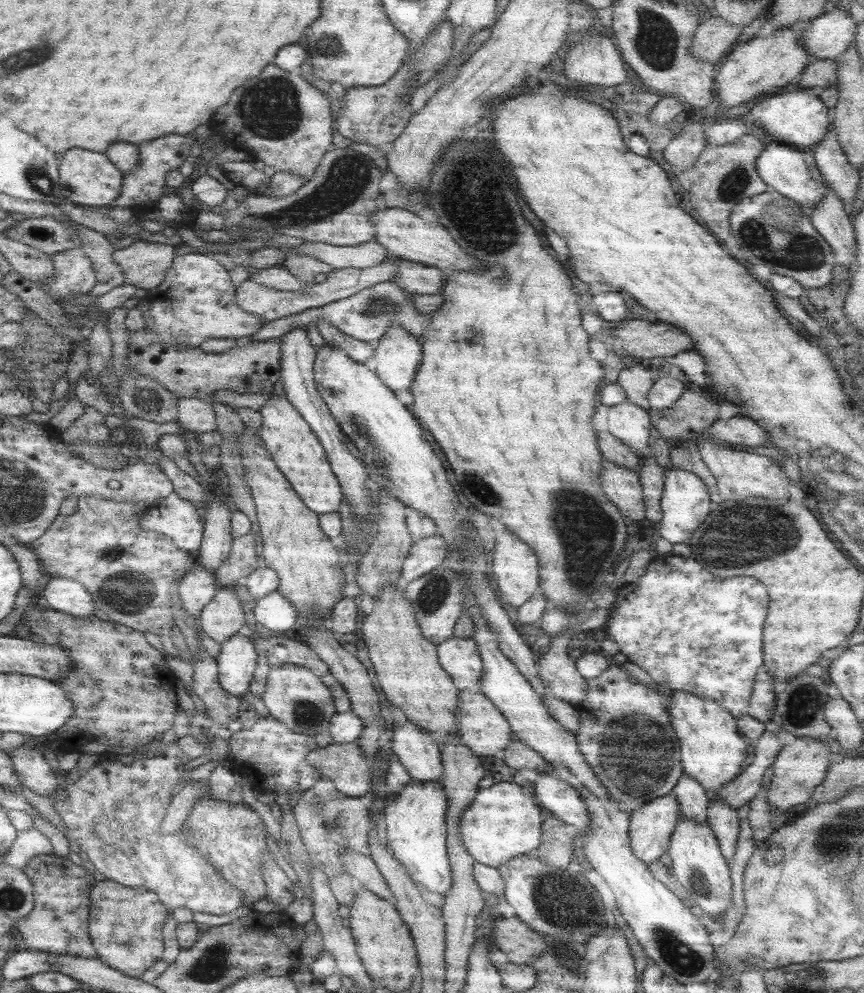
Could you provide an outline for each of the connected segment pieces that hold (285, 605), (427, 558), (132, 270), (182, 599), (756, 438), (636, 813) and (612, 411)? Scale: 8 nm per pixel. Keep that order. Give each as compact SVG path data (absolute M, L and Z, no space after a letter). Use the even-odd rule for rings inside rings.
M275 590L273 594L263 596L263 600L255 602L253 608L255 622L263 628L277 632L277 634L291 634L295 624L295 610L293 606Z
M437 534L415 542L409 548L409 554L401 566L397 590L401 592L403 588L407 588L409 582L425 576L427 572L433 572L437 566L441 566L445 556L447 556L447 546Z
M137 238L131 246L115 250L113 262L123 272L125 284L143 290L155 290L173 264L175 250L177 248L167 244L149 244L147 240Z
M195 566L183 580L177 584L177 600L181 610L193 618L199 618L203 608L215 598L217 582L215 574Z
M733 416L729 420L715 420L709 434L711 440L719 444L735 446L769 446L769 436L759 428L757 422L743 416Z
M673 794L659 796L629 812L629 842L633 854L645 864L663 856L669 850L671 834L679 818L681 810Z
M625 400L623 404L607 408L605 424L607 424L605 432L621 440L635 454L641 454L647 458L647 452L651 450L649 428L653 428L647 410Z

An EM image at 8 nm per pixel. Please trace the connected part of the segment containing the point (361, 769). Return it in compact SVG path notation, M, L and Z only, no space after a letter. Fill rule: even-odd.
M331 744L307 754L321 780L331 780L343 796L359 798L371 790L371 768L355 744Z

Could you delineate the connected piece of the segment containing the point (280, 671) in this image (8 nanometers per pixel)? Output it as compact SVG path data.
M279 664L271 666L267 680L265 680L265 692L261 696L269 716L285 724L291 732L305 734L305 736L315 736L319 732L329 730L329 720L335 716L335 704L331 698L329 688L321 682L319 676L309 672L307 668L295 666L295 664Z

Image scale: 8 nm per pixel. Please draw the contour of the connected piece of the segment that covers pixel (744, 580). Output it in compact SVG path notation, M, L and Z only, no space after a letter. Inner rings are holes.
M655 556L645 574L615 594L617 602L605 622L607 638L615 640L627 662L639 666L655 686L699 696L719 704L735 720L747 712L757 668L761 666L761 626L765 620L765 588L749 576L719 580L691 558Z

